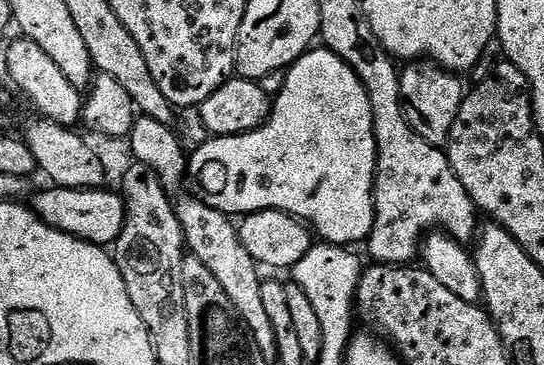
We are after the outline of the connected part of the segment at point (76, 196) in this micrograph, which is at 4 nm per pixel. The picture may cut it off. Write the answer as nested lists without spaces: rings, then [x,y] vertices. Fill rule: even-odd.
[[[109,188],[98,190],[48,189],[52,190],[42,191],[36,199],[31,199],[30,202],[41,222],[95,246],[108,248],[118,240],[124,223],[124,200],[117,191],[115,194],[114,191],[108,190]]]

